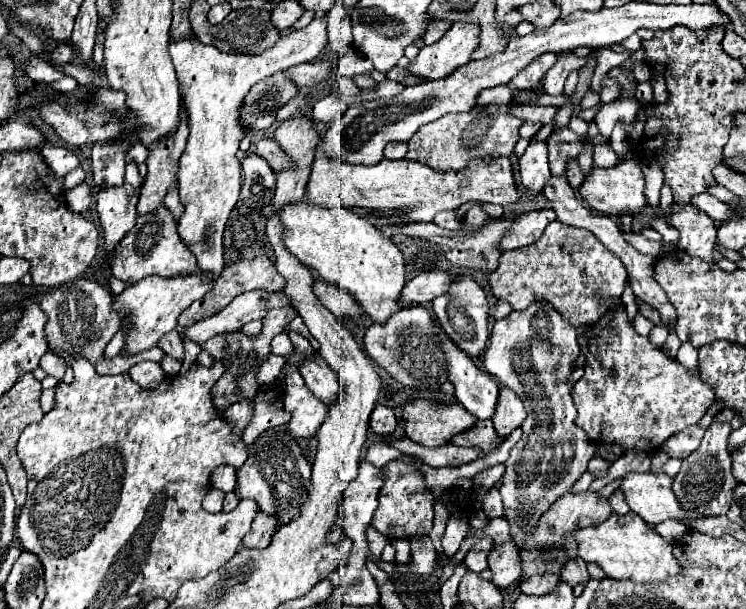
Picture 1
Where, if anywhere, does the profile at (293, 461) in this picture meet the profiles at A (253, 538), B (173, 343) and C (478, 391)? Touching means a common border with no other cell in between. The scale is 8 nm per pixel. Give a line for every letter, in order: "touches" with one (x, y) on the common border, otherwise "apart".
A: touches (270, 514)
B: apart
C: apart

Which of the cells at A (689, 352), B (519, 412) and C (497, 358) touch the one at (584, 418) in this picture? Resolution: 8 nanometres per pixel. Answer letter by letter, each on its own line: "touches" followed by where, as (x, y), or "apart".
A: touches (684, 366)
B: apart
C: touches (576, 418)

